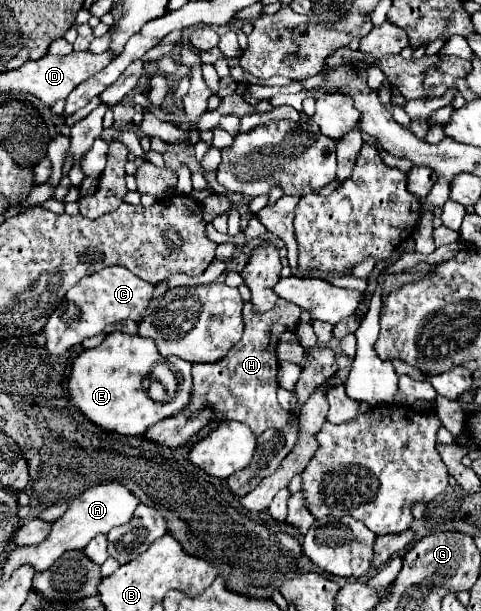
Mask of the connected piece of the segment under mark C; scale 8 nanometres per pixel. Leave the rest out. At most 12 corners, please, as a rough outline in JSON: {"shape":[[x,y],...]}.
{"shape":[[103,268],[65,294],[43,328],[47,350],[121,320],[143,322],[155,284]]}

